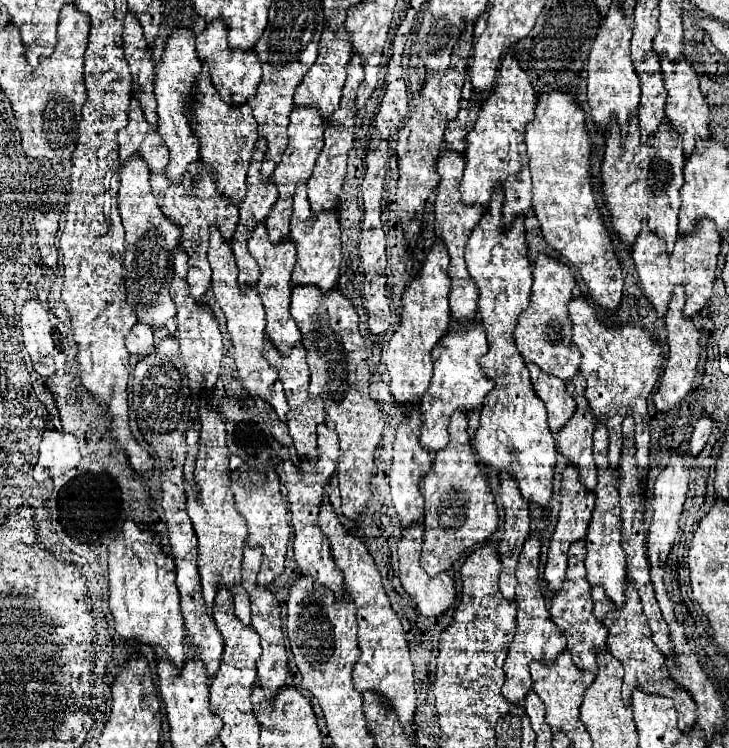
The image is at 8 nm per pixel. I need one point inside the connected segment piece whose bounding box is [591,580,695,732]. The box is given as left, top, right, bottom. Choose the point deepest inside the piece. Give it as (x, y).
(630, 641)

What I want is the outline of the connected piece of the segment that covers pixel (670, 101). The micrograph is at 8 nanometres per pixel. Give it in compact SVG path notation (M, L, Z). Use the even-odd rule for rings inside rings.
M661 56L661 72L665 78L665 90L667 90L665 114L667 114L669 122L675 126L675 130L679 130L683 148L685 148L685 156L689 156L689 152L693 152L693 148L695 148L697 136L709 138L709 106L707 106L705 96L699 90L699 76L685 56L679 56L675 62Z

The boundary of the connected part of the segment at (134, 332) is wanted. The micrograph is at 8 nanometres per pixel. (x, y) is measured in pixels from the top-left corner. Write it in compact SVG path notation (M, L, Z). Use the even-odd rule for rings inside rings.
M137 322L127 336L129 352L135 356L143 356L151 348L151 344L153 344L153 328L149 324Z

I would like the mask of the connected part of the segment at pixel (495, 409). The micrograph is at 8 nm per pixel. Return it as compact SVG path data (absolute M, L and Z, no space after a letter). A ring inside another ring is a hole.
M493 196L487 212L473 228L465 244L465 262L469 274L479 288L479 316L487 332L489 352L479 360L487 378L495 382L493 390L485 396L481 408L481 422L475 432L475 450L481 462L497 472L509 472L515 476L517 486L525 500L533 500L547 506L553 488L553 468L555 468L555 438L547 426L547 412L533 392L529 372L515 346L513 330L517 326L519 314L529 304L531 294L531 266L527 260L525 239L525 218L519 216L507 228L501 222L505 196Z

